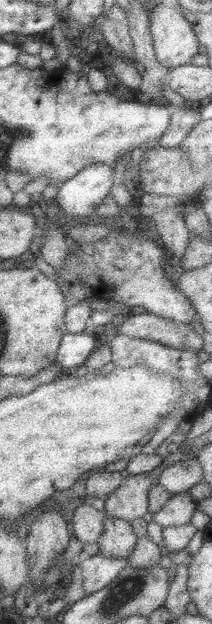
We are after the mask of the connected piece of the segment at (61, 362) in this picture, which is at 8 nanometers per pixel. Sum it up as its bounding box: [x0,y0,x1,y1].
[55,330,99,370]

